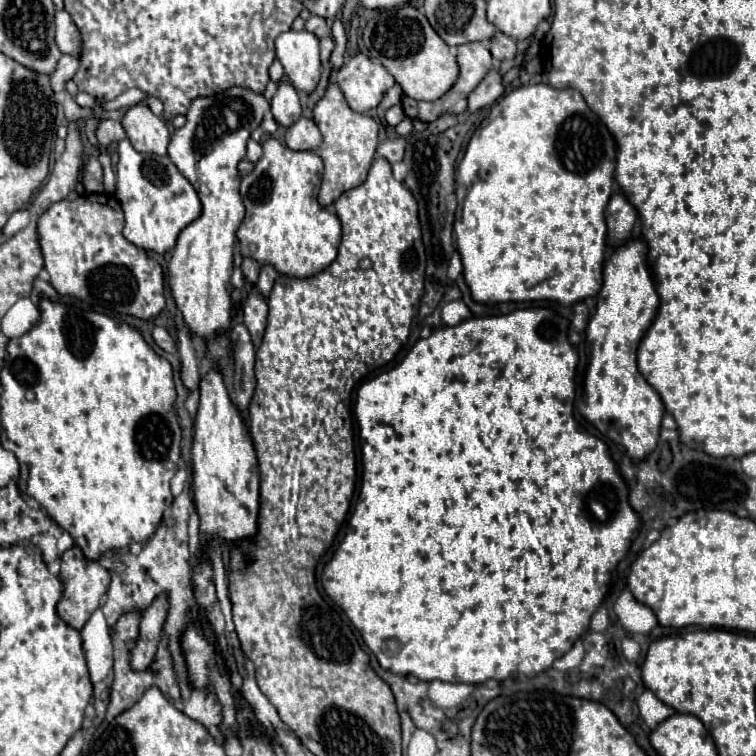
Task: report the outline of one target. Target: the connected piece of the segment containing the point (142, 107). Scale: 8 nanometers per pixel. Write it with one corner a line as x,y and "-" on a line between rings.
134,104
126,110
122,118
126,138
138,152
166,156
166,146
170,142
170,132
166,124
152,114
146,104

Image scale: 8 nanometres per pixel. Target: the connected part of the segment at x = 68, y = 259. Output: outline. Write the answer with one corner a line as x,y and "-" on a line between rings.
82,194
76,200
60,200
52,204
38,222
40,248
44,254
44,266
50,274
50,284
60,292
78,298
90,310
100,310
108,316
132,314
142,320
150,320
164,308
164,272
162,266
148,256
144,248
134,246
122,236
124,212
114,194

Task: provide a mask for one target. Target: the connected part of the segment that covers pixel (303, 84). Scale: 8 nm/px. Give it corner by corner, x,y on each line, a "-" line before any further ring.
288,30
276,38
276,56
296,90
310,94
320,80
320,40
308,30

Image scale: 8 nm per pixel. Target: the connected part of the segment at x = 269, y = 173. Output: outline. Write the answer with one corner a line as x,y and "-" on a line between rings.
268,138
262,148
264,156
250,174
242,176
240,184
246,206
246,218
238,228
240,252
244,258
272,264
280,274
314,276
336,260
342,238
338,216
318,204
322,158
312,150
290,150
276,138

